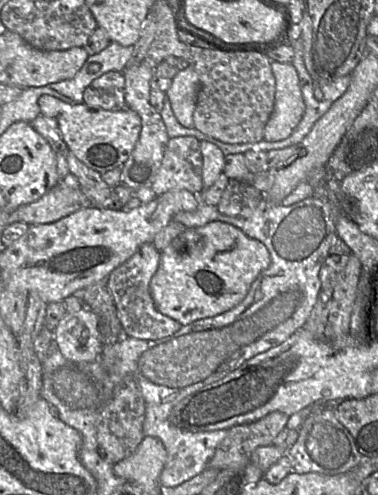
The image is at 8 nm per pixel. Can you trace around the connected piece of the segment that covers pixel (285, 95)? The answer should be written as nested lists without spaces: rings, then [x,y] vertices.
[[[271,61],[275,77],[274,109],[264,128],[263,140],[281,141],[288,138],[305,111],[299,76],[292,63]]]

